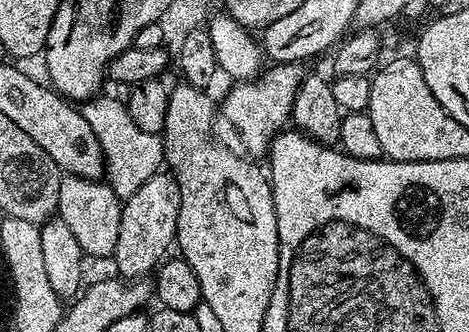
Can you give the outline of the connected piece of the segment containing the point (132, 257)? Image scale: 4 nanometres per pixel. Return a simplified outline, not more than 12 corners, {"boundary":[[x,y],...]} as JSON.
{"boundary":[[157,173],[122,203],[114,262],[157,270],[176,237],[180,192]]}

